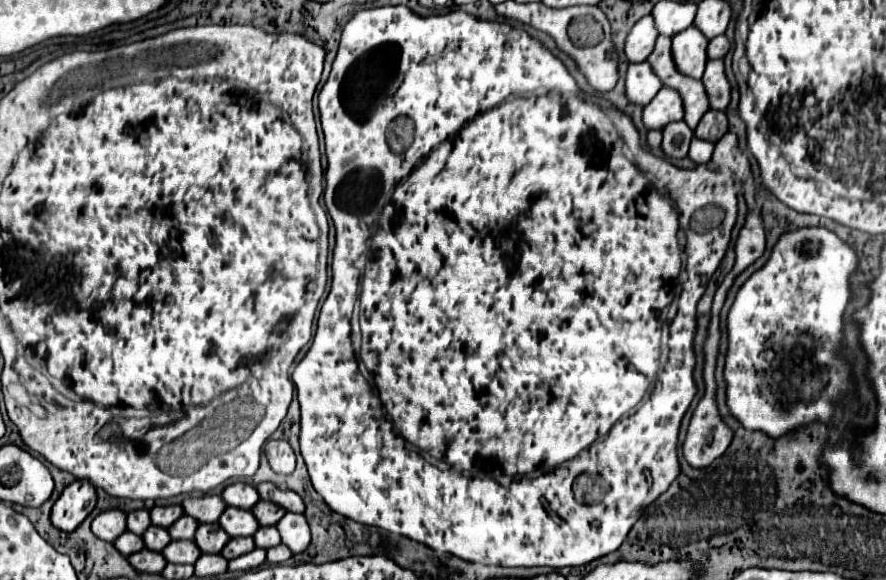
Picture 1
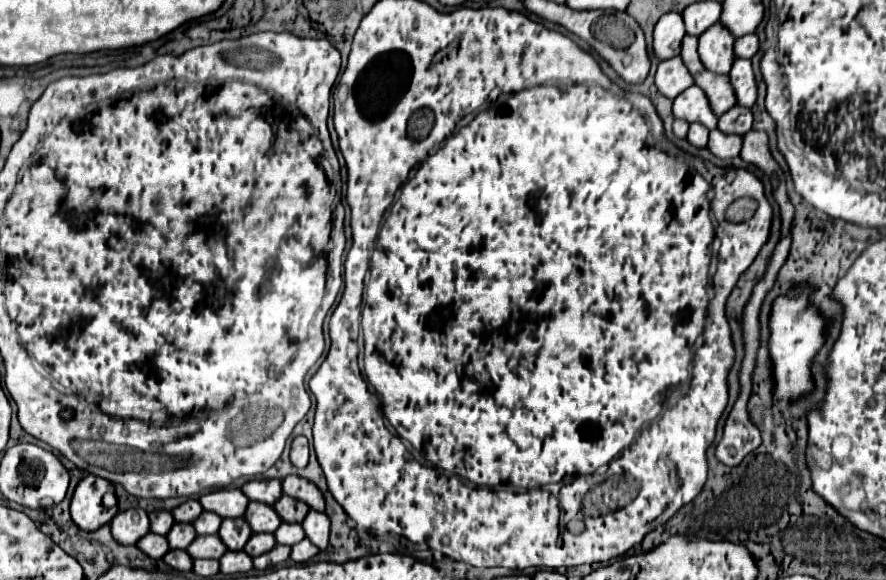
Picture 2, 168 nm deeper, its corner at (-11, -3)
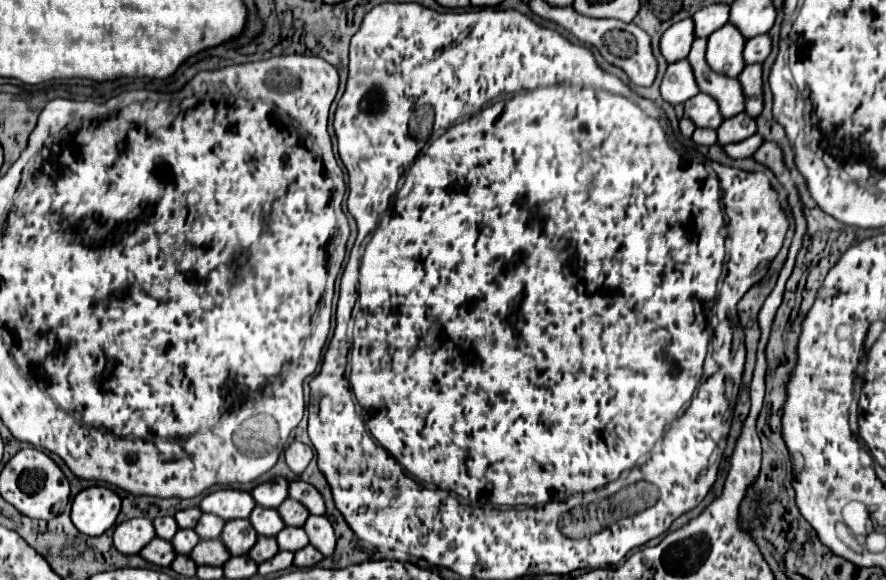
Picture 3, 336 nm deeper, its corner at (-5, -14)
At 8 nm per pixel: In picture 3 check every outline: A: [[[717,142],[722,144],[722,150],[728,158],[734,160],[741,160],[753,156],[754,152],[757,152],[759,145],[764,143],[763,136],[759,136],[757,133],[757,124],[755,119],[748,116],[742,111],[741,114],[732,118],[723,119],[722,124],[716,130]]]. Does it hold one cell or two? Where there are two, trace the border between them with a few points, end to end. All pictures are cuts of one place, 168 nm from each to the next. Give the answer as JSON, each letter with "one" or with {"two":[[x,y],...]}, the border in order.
{"A":{"two":[[756,133],[739,141],[722,146]]}}

